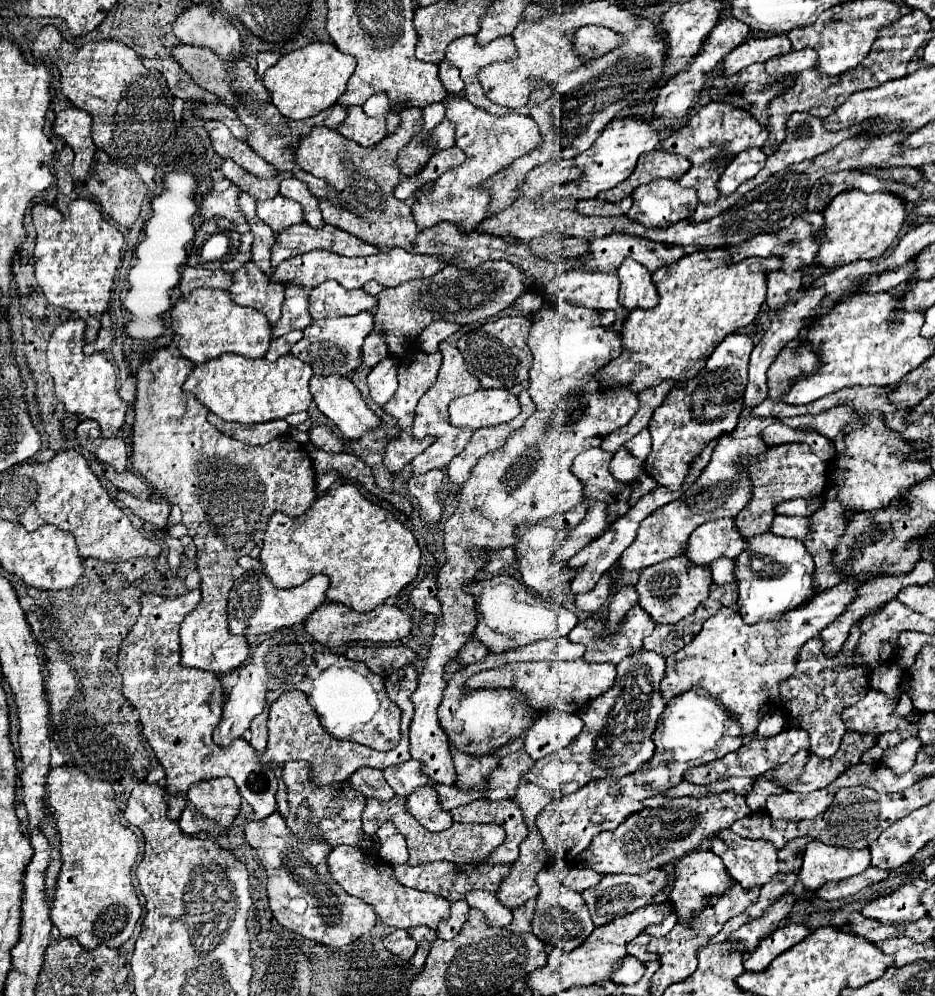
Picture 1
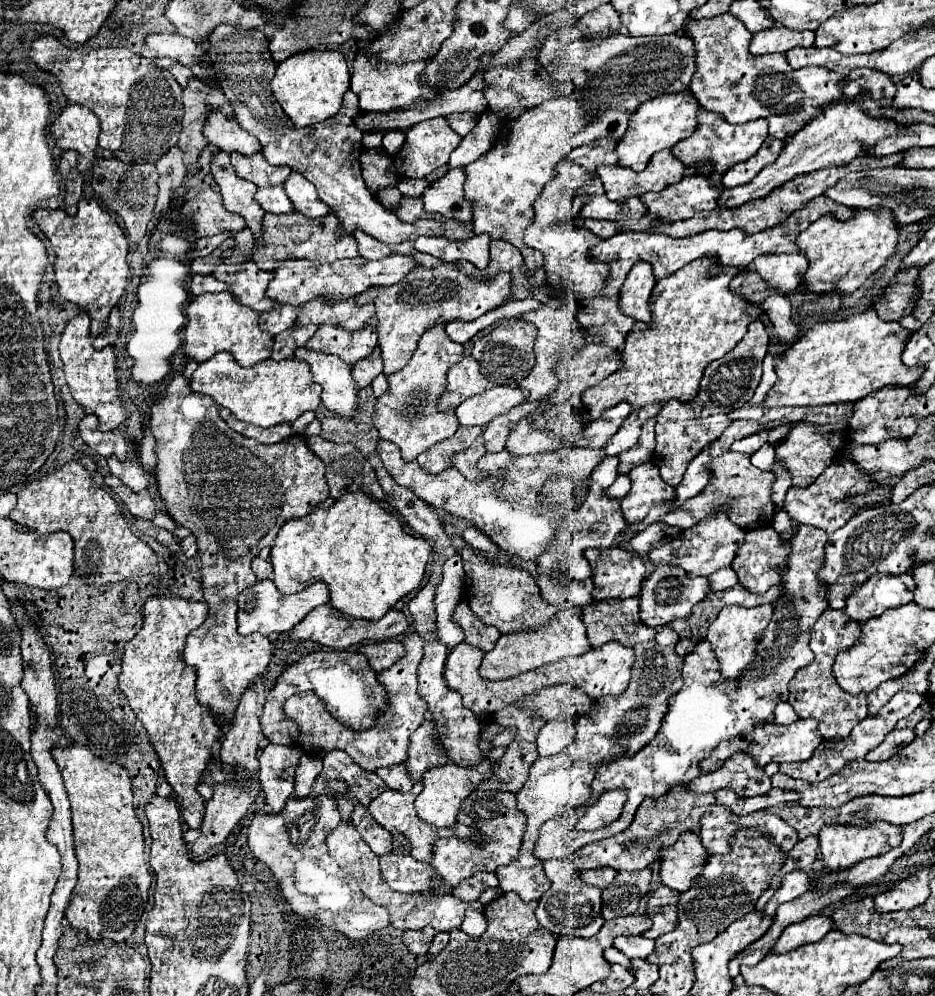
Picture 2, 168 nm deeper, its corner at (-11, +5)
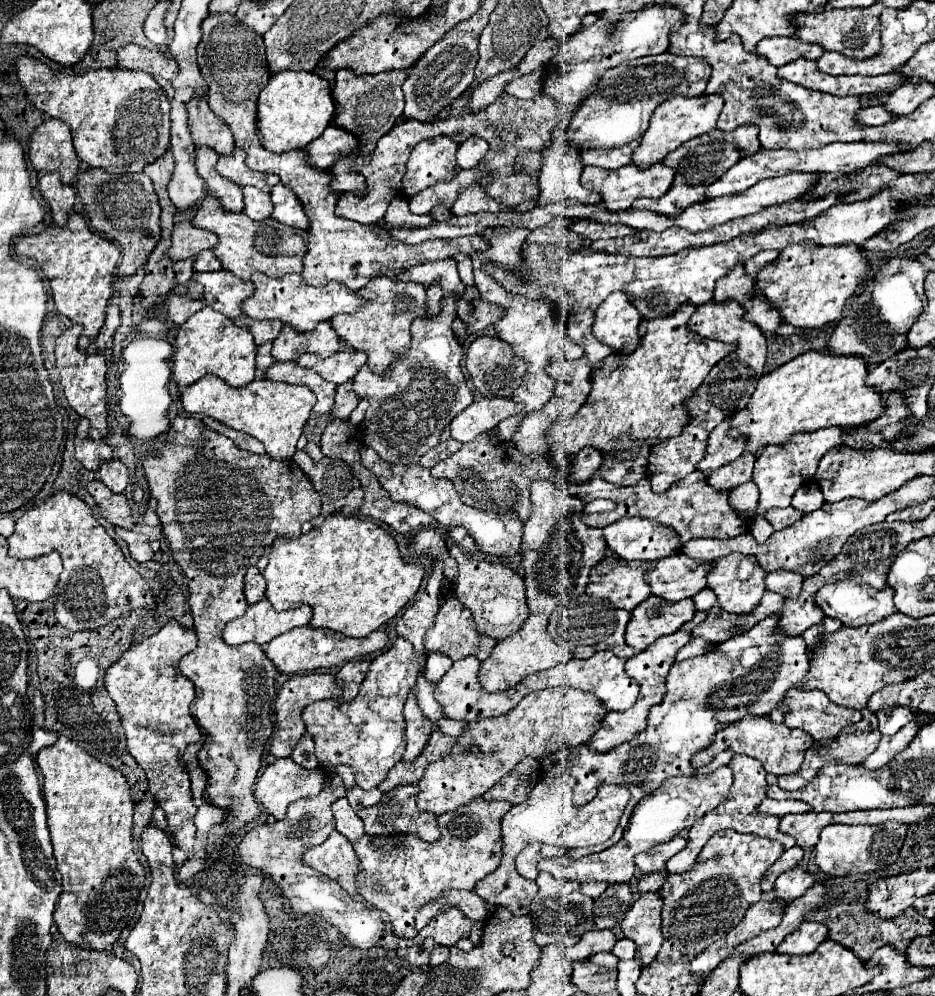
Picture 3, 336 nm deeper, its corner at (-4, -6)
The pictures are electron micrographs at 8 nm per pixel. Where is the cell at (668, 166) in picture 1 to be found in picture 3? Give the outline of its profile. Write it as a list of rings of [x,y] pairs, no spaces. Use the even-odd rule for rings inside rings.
[[[662,162],[650,166],[648,170],[640,170],[634,164],[626,164],[618,170],[604,170],[604,168],[596,168],[596,166],[586,166],[582,172],[582,186],[598,192],[602,196],[604,206],[610,212],[628,210],[632,206],[632,202],[638,198],[660,198],[660,196],[664,196],[668,192],[668,188],[672,186],[672,180],[674,180],[674,170],[664,166]]]

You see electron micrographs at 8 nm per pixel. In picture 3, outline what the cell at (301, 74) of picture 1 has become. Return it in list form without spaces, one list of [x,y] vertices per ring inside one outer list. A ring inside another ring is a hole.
[[[284,70],[274,74],[258,98],[260,140],[270,152],[288,152],[308,146],[318,138],[334,118],[336,102],[332,100],[332,86],[316,72]]]

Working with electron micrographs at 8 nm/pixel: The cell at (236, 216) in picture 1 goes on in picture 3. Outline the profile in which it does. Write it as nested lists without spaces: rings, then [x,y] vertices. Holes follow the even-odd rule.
[[[190,218],[174,224],[174,230],[172,230],[172,246],[168,248],[168,256],[172,260],[186,260],[186,258],[194,258],[198,256],[202,250],[206,248],[214,248],[216,246],[216,240],[218,236],[208,232],[208,230],[202,230],[202,228],[196,228],[192,224]]]

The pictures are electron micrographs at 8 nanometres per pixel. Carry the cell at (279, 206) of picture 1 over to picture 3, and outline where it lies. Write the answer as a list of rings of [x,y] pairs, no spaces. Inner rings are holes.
[[[246,186],[246,188],[242,188],[242,192],[244,192],[244,212],[252,220],[264,220],[264,218],[272,216],[270,194],[260,192],[254,186]]]

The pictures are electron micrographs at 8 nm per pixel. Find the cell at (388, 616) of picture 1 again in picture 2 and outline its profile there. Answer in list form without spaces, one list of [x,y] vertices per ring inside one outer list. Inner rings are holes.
[[[323,605],[323,607],[315,607],[301,623],[297,623],[291,633],[289,633],[289,639],[295,641],[295,643],[305,643],[305,641],[311,641],[311,643],[319,643],[323,647],[329,647],[329,649],[335,649],[335,651],[343,651],[347,649],[349,645],[355,645],[355,643],[363,643],[363,641],[383,641],[383,639],[393,639],[401,633],[407,631],[409,623],[405,619],[405,615],[401,611],[395,611],[391,609],[383,619],[379,621],[363,621],[363,619],[351,619],[351,617],[335,617],[331,613],[339,613],[337,609],[329,607],[329,605]]]

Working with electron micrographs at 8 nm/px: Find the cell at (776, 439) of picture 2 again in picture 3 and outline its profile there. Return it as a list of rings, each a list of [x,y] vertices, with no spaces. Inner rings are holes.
[[[820,428],[820,432],[798,432],[796,436],[792,436],[792,440],[788,440],[788,444],[784,444],[784,448],[776,448],[776,444],[764,448],[764,452],[760,452],[760,456],[756,458],[752,476],[760,490],[756,514],[764,516],[764,512],[768,512],[770,508],[786,508],[792,502],[794,492],[800,486],[812,482],[820,458],[828,450],[842,446],[840,436],[842,436],[840,428]]]

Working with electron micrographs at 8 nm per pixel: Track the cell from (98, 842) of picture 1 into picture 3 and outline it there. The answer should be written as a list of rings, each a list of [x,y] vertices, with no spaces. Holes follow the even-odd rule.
[[[60,736],[54,746],[40,750],[36,764],[44,774],[42,792],[46,796],[48,828],[54,844],[54,858],[62,874],[62,894],[56,902],[54,922],[66,942],[72,942],[80,948],[106,950],[134,920],[138,896],[144,888],[144,868],[140,866],[132,848],[130,786],[122,772],[116,772],[112,766],[98,762],[64,736]]]

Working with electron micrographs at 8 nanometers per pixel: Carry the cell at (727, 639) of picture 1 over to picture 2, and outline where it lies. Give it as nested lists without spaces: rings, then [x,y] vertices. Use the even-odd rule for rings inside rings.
[[[759,605],[759,607],[723,607],[719,617],[711,623],[709,633],[707,633],[707,641],[711,643],[719,663],[721,663],[721,673],[727,679],[739,679],[739,673],[743,669],[747,669],[747,665],[755,659],[755,635],[759,635],[767,623],[769,623],[769,605]]]

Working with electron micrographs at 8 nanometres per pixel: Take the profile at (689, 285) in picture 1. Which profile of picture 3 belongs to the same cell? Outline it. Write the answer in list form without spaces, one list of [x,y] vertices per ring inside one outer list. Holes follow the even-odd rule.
[[[684,304],[672,316],[642,320],[640,344],[630,354],[612,352],[604,358],[602,368],[592,372],[592,392],[584,406],[566,422],[548,430],[550,454],[560,470],[570,466],[570,460],[584,446],[592,446],[610,454],[630,458],[636,454],[632,442],[646,440],[650,446],[664,438],[678,436],[688,422],[686,400],[698,390],[712,366],[736,350],[736,342],[720,342],[696,336],[688,328],[688,320],[696,308]]]

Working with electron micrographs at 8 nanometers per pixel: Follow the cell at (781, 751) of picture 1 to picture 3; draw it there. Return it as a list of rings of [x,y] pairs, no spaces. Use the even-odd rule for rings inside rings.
[[[744,716],[736,724],[728,724],[724,730],[720,730],[716,734],[716,740],[706,750],[698,752],[692,758],[692,766],[702,768],[702,766],[710,764],[718,752],[730,750],[730,752],[738,752],[738,754],[756,758],[768,774],[774,774],[774,776],[792,774],[792,772],[798,772],[798,768],[804,760],[804,752],[812,746],[812,742],[814,742],[812,736],[800,728],[788,728],[786,724],[774,724],[768,718],[760,718],[760,716]]]

